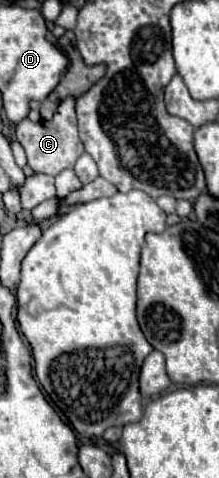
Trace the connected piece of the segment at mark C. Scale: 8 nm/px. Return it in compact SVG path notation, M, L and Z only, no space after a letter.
M65 98L51 120L31 122L25 118L21 124L17 124L17 142L25 148L29 166L35 172L43 172L49 176L57 176L65 168L73 168L77 158L83 154L83 144L77 136L77 116L75 116L75 98Z

